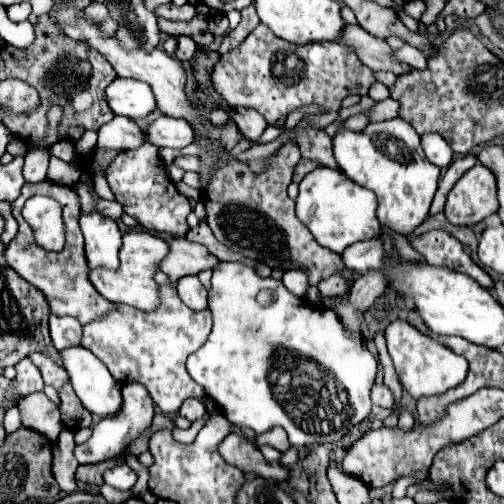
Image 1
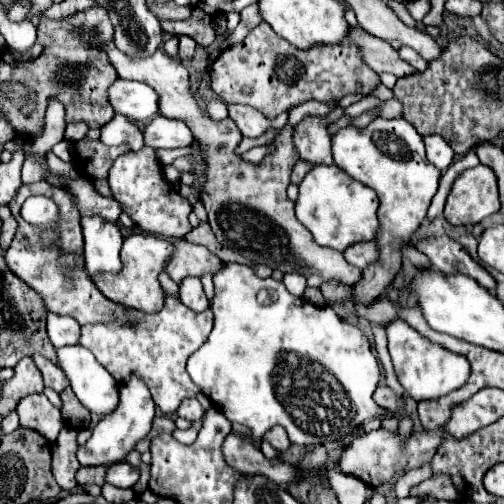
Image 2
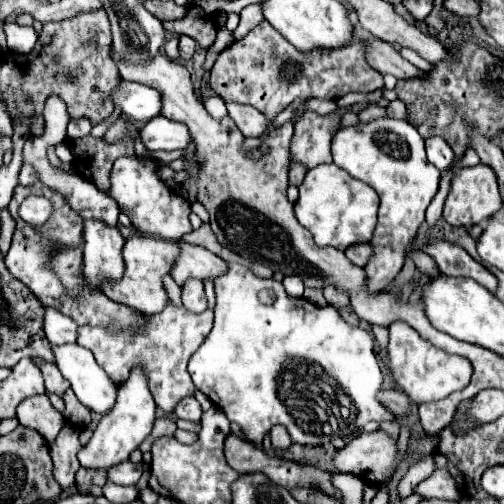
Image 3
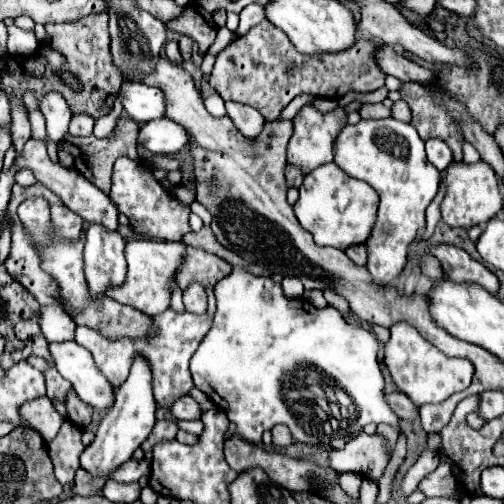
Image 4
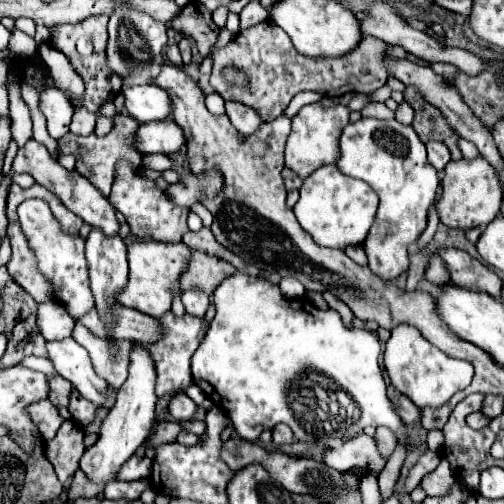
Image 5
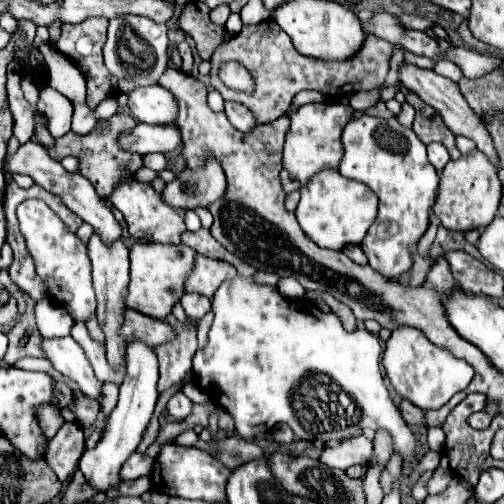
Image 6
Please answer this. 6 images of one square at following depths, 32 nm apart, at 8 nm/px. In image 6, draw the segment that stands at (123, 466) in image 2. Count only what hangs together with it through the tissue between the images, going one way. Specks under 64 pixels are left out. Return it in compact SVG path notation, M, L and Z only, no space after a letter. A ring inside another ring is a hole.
M134 452L122 466L120 470L120 478L122 480L136 480L136 478L142 478L142 476L148 476L152 472L152 464L154 460L148 458L146 454L138 454Z

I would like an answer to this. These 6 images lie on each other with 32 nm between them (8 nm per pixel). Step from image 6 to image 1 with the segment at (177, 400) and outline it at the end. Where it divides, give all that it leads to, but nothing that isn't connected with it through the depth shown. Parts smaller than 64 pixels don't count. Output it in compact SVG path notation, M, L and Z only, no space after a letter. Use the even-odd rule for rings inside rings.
M186 400L182 404L182 408L180 408L180 416L188 418L190 422L194 422L194 420L206 416L206 408L204 408L204 404L200 400Z

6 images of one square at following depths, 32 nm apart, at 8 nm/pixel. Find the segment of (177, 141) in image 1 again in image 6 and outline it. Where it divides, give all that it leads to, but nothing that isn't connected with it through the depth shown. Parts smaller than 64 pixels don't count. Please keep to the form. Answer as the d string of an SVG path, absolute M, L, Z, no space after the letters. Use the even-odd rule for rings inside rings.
M136 124L134 130L120 136L122 148L136 154L152 154L152 152L174 152L182 146L182 134L178 126L172 124Z

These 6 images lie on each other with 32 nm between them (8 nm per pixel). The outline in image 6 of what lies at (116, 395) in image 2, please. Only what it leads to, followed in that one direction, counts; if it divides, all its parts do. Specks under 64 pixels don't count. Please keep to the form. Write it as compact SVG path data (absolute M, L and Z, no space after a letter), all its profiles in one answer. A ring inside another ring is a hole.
M72 336L66 338L52 338L44 340L42 348L46 352L46 358L52 362L52 366L66 378L78 384L80 392L86 398L100 400L102 398L102 380L96 380L92 364L88 362L86 352L76 344Z

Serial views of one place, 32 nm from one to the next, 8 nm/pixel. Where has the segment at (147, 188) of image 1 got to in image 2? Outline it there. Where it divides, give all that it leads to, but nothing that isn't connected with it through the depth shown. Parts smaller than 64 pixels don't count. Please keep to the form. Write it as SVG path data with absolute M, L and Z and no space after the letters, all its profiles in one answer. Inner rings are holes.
M142 146L142 150L138 152L128 152L116 158L108 172L108 184L114 200L122 204L122 210L144 232L154 232L158 236L168 236L168 238L182 238L188 230L192 230L192 226L188 224L188 214L192 212L192 206L164 178L162 164L158 162L154 148Z

